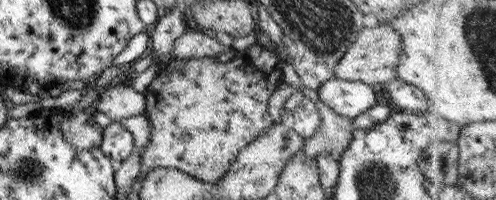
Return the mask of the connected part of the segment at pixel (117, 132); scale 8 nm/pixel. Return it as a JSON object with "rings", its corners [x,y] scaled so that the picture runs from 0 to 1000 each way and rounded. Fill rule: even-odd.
{"rings":[[[224,610],[206,645],[202,750],[226,815],[256,795],[264,775],[268,725],[266,675],[238,610]]]}

